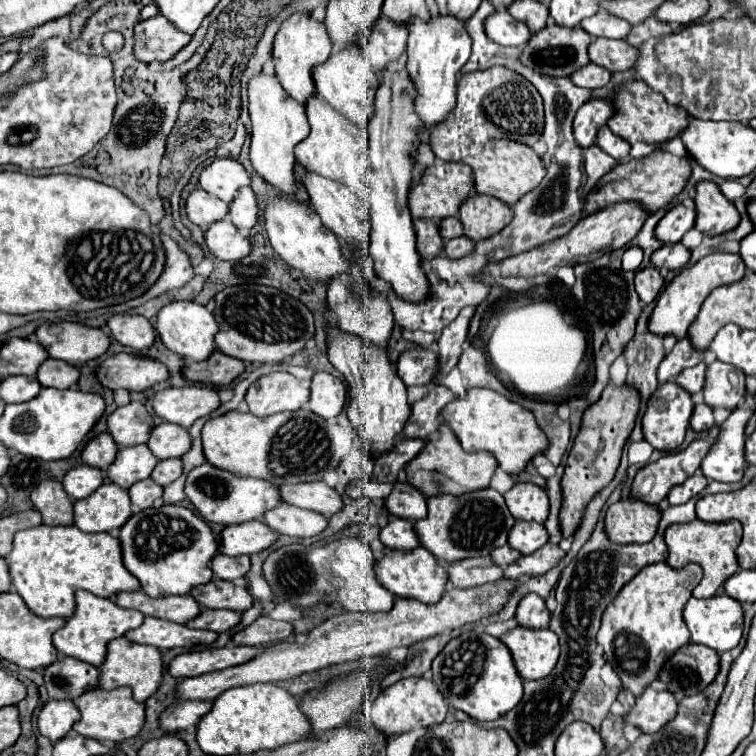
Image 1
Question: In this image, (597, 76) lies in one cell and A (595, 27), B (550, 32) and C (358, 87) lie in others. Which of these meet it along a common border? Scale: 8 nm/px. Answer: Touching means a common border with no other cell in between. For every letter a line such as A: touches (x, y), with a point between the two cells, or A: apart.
A: apart
B: touches (580, 68)
C: apart

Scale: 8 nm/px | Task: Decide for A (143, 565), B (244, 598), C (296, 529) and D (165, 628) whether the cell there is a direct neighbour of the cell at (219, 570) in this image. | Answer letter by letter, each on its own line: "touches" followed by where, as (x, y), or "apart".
A: touches (210, 564)
B: touches (223, 578)
C: apart
D: apart

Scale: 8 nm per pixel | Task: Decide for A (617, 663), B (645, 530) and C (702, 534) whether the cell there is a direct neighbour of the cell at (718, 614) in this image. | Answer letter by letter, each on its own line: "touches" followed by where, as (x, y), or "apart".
A: touches (685, 621)
B: apart
C: touches (706, 598)

